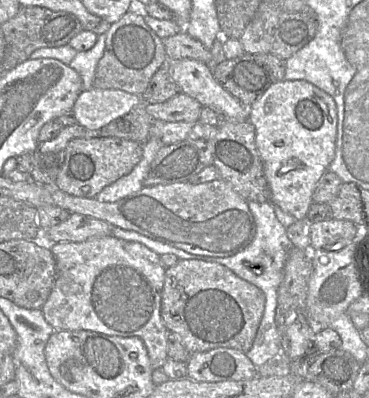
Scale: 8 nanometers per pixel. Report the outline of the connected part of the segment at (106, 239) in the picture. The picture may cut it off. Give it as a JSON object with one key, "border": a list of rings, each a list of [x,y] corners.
{"border":[[[113,235],[93,237],[84,242],[48,244],[56,261],[56,278],[42,312],[54,330],[89,330],[111,336],[138,337],[148,351],[152,368],[162,368],[169,357],[167,350],[169,330],[161,318],[165,268],[160,256],[141,243],[119,239]]]}

